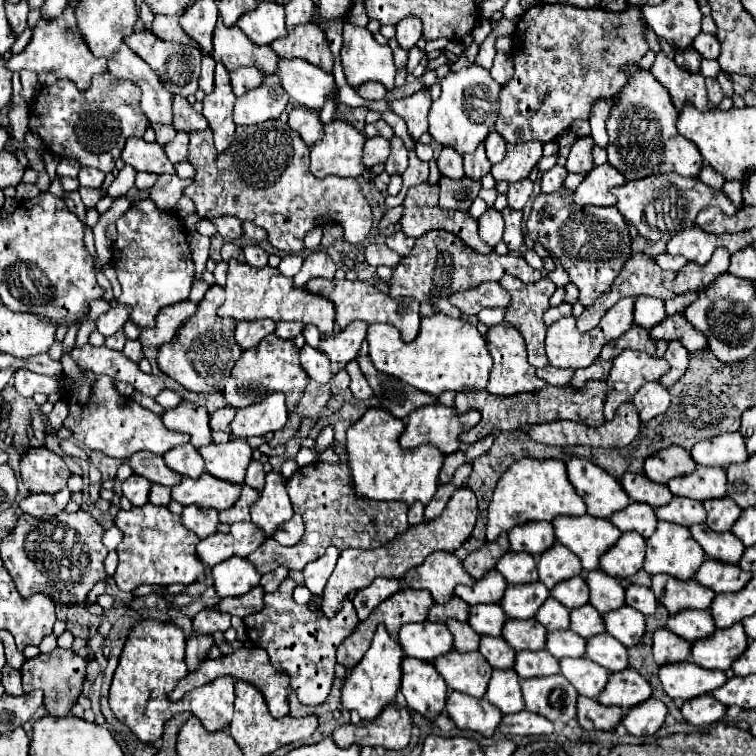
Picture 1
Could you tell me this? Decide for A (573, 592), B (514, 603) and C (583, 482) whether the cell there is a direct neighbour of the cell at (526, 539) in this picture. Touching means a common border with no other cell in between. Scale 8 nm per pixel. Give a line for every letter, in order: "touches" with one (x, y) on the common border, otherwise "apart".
A: apart
B: apart
C: apart

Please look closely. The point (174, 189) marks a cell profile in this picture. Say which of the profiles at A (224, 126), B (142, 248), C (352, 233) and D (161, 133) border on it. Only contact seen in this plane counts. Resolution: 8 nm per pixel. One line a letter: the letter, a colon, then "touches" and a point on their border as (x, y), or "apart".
A: apart
B: touches (155, 204)
C: touches (187, 186)
D: apart

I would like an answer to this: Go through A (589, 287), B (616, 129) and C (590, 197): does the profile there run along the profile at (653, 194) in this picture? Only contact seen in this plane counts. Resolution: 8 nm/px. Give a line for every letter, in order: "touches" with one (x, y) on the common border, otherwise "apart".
A: touches (621, 213)
B: touches (663, 174)
C: touches (614, 194)

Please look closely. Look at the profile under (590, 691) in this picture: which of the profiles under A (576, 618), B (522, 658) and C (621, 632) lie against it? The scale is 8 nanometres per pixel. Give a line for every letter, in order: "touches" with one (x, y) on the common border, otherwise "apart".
A: apart
B: touches (559, 666)
C: apart

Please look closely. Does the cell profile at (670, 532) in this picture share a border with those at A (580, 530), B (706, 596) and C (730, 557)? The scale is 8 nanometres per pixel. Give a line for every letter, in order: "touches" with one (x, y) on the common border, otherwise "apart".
A: apart
B: touches (672, 577)
C: touches (697, 542)

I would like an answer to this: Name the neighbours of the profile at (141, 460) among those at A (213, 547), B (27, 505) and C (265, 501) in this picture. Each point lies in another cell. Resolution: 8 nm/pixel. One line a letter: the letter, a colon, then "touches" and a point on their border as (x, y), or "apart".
A: apart
B: apart
C: apart

